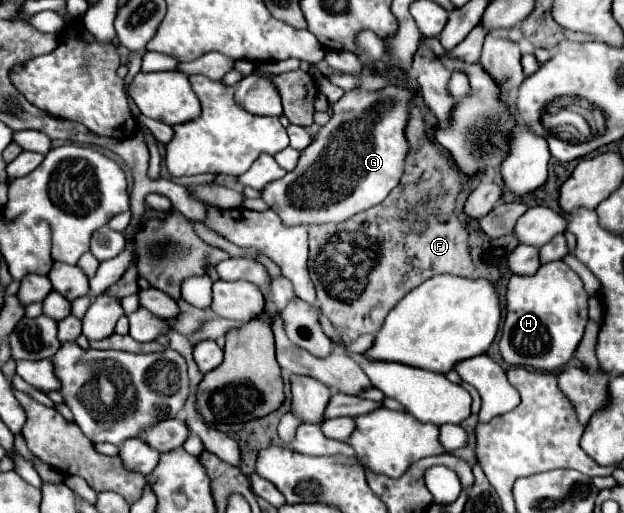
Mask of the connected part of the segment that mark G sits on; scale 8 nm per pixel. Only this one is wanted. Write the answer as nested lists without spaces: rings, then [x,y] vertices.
[[[397,81],[397,83],[387,85],[387,87],[383,87],[383,89],[373,89],[373,91],[361,89],[361,87],[359,87],[359,89],[353,89],[353,91],[345,91],[343,97],[333,105],[333,115],[331,115],[329,123],[323,125],[323,127],[317,131],[317,135],[315,135],[315,139],[311,141],[311,145],[301,151],[299,165],[297,165],[293,171],[289,171],[285,177],[281,177],[281,179],[277,179],[277,181],[271,181],[271,185],[265,185],[265,189],[261,191],[261,199],[283,219],[285,225],[299,225],[299,223],[307,223],[307,225],[315,225],[315,223],[341,223],[341,221],[347,221],[347,219],[351,219],[353,215],[357,215],[357,213],[361,213],[361,211],[365,211],[365,209],[369,209],[369,207],[379,205],[379,203],[399,185],[399,181],[401,181],[401,177],[403,177],[405,157],[407,157],[407,153],[409,153],[409,141],[407,141],[407,137],[405,137],[405,125],[407,125],[407,119],[409,119],[409,109],[411,109],[413,97],[415,97],[415,91],[413,91],[411,87],[407,87],[403,81]]]

